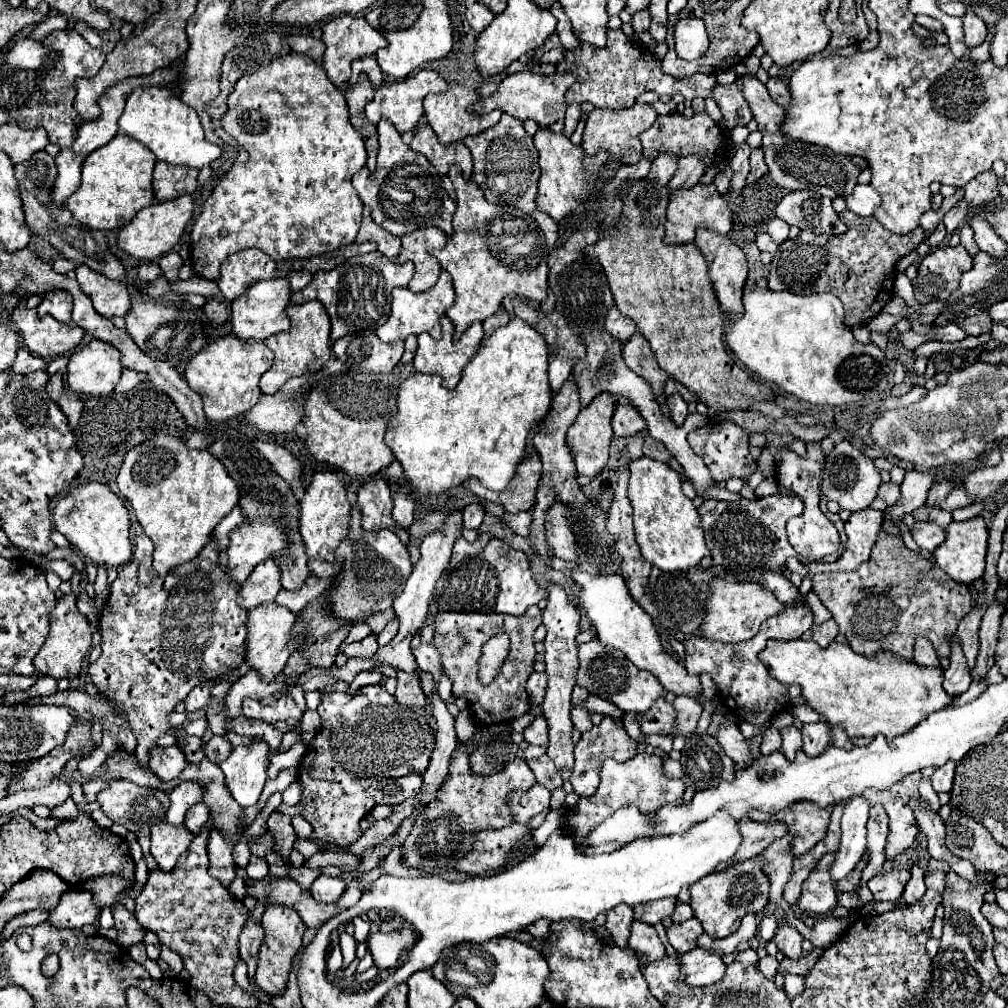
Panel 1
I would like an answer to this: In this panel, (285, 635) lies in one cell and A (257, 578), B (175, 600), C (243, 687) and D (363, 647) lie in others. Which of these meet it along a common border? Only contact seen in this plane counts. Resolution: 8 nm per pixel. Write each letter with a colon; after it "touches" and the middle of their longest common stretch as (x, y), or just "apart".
A: touches (260, 605)
B: touches (246, 635)
C: touches (261, 678)
D: apart

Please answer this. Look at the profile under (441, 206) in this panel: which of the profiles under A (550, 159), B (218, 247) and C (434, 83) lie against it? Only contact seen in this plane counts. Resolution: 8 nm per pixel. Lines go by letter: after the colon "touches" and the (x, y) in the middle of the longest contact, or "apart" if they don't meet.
A: apart
B: touches (359, 196)
C: touches (390, 122)

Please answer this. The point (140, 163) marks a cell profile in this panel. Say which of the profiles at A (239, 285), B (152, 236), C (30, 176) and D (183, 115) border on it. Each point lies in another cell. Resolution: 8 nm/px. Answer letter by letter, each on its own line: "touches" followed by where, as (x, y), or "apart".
A: apart
B: touches (136, 214)
C: touches (81, 222)
D: touches (140, 142)

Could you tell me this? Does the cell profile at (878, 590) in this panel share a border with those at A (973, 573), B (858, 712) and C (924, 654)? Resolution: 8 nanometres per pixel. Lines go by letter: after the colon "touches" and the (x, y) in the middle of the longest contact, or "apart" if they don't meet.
A: touches (948, 574)
B: touches (877, 652)
C: touches (928, 640)

